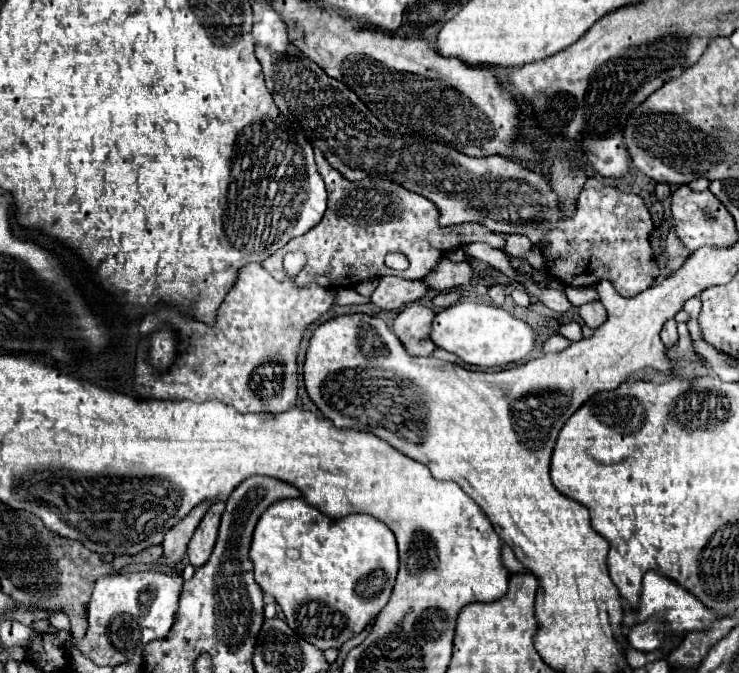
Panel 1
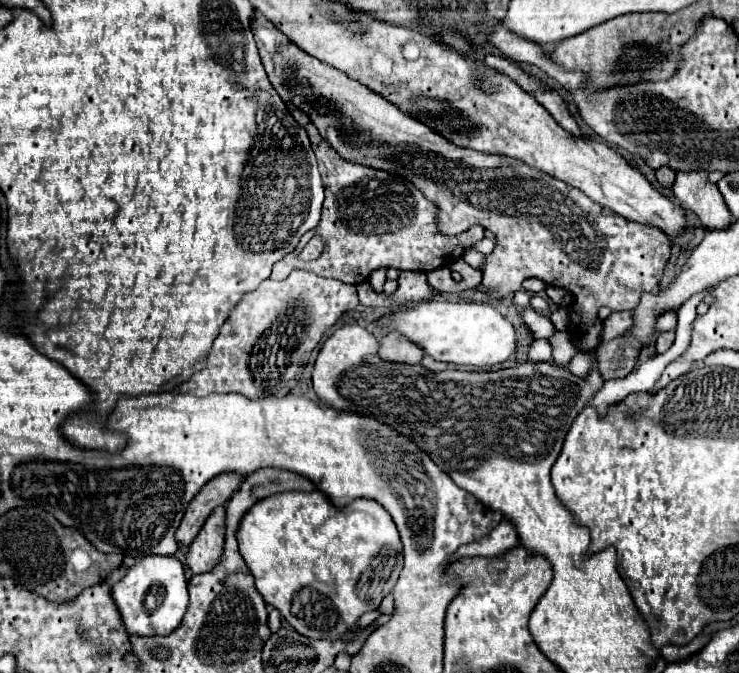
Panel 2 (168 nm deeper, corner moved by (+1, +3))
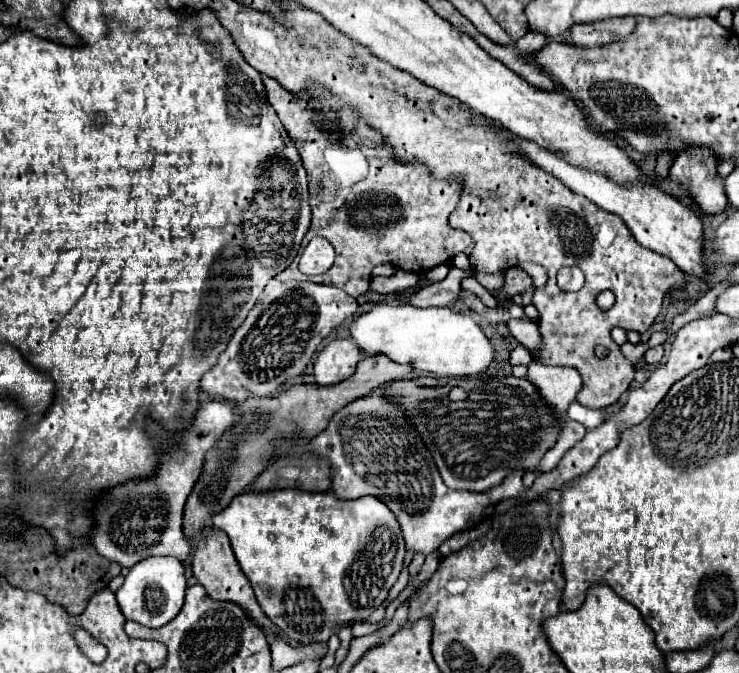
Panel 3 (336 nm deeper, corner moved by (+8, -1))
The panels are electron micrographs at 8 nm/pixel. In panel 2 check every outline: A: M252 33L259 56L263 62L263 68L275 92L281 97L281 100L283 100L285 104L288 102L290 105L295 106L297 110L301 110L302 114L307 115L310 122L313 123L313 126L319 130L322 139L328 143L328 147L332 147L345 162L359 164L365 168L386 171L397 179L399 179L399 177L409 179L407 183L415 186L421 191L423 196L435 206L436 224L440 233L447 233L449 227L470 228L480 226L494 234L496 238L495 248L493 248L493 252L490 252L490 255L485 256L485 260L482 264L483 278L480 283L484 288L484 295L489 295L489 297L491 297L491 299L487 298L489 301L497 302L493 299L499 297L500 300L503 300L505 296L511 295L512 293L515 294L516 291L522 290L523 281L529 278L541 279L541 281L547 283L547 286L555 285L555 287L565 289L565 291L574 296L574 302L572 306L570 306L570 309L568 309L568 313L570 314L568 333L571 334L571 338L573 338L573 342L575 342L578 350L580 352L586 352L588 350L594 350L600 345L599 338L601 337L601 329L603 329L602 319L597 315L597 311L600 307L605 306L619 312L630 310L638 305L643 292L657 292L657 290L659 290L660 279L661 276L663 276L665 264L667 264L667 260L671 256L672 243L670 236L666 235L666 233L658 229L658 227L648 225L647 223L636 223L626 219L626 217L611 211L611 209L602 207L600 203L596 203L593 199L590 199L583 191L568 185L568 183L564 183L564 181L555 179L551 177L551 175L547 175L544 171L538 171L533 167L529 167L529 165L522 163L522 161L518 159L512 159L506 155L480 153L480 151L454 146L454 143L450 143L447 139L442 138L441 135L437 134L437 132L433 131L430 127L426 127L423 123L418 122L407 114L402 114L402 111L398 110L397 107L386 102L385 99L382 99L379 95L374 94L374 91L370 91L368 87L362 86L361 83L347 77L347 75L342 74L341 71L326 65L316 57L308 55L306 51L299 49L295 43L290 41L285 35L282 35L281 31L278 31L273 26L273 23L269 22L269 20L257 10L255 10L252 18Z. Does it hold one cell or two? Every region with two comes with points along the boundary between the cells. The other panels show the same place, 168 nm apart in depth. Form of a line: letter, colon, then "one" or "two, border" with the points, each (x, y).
A: one

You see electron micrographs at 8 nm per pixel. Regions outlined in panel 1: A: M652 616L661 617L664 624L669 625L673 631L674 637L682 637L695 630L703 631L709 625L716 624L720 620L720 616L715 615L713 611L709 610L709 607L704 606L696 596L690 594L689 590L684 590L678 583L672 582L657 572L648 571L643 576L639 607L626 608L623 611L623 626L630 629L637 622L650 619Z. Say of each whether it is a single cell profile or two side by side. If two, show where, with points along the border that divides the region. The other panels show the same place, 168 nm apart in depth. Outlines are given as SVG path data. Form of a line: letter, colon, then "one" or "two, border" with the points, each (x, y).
A: one

